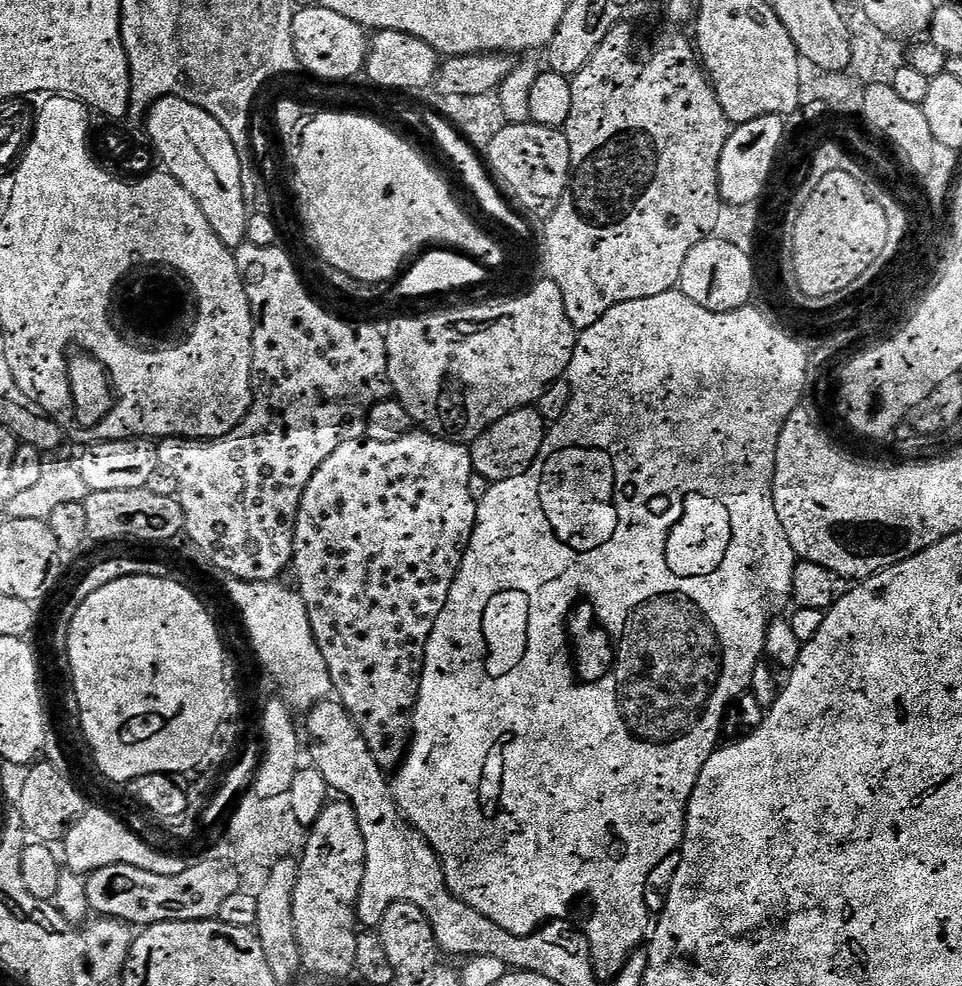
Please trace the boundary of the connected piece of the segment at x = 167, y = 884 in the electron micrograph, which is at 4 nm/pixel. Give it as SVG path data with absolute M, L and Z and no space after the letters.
M209 858L203 860L174 876L150 874L150 870L138 870L138 866L125 864L91 872L86 878L90 909L97 917L129 926L217 919L226 898L241 891L241 875L227 863L216 863Z

